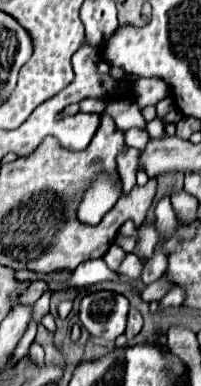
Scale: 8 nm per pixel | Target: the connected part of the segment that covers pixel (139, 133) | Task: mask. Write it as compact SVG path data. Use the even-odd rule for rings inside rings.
M131 128L131 130L125 132L125 142L127 142L127 146L131 146L131 148L143 150L149 140L151 140L151 138L149 138L149 132L147 132L145 128Z

